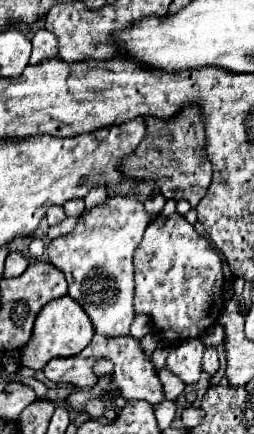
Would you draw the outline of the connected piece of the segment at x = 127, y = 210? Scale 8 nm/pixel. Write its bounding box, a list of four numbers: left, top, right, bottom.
[48,190,152,336]

